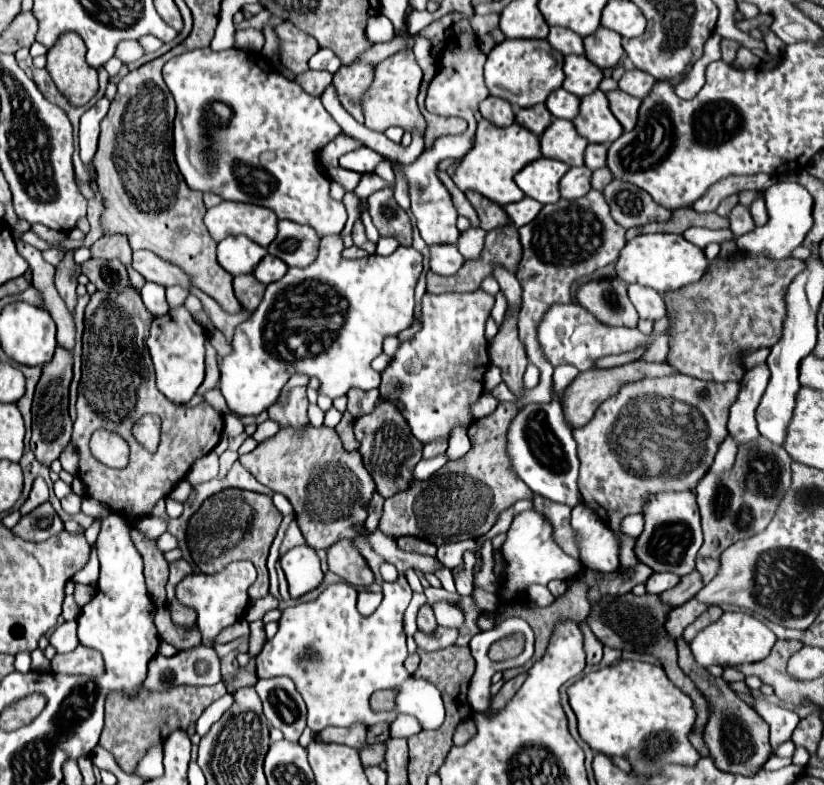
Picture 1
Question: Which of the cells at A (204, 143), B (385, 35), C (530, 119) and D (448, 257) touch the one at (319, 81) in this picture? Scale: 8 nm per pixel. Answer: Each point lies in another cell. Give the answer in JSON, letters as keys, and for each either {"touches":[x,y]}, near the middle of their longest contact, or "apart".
{"A":{"touches":[306,91]},"B":"apart","C":"apart","D":"apart"}

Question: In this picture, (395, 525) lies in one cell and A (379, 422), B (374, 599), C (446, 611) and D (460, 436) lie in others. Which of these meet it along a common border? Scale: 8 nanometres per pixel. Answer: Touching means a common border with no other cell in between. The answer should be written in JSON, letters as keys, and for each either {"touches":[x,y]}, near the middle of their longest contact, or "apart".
{"A":{"touches":[401,491]},"B":"apart","C":"apart","D":{"touches":[468,450]}}

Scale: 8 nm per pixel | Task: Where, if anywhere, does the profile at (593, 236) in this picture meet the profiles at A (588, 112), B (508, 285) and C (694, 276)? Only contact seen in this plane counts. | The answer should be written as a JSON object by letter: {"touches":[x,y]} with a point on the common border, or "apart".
{"A":"apart","B":{"touches":[522,290]},"C":{"touches":[620,252]}}

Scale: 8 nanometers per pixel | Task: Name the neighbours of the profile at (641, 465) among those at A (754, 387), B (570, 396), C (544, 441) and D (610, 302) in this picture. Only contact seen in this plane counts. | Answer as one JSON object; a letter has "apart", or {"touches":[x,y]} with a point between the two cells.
{"A":{"touches":[730,408]},"B":{"touches":[617,391]},"C":{"touches":[579,464]},"D":"apart"}

